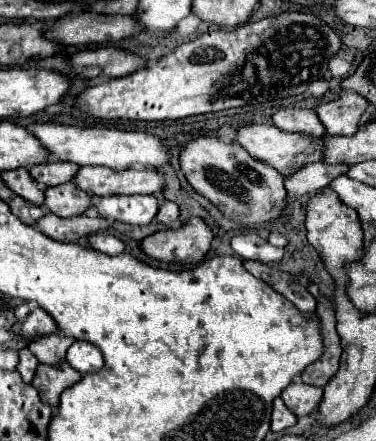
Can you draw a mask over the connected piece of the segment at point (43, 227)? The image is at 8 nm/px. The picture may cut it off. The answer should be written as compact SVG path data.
M46 213L42 217L42 221L36 221L36 227L40 233L48 235L50 239L56 241L78 241L86 235L94 235L100 229L108 227L108 223L100 217L90 217L90 215L80 215L80 217L70 217L70 219L62 219L54 213Z

